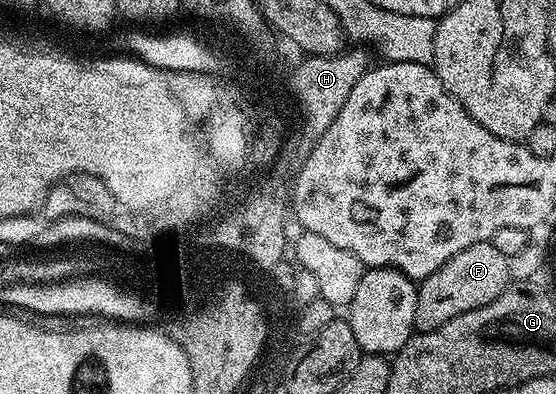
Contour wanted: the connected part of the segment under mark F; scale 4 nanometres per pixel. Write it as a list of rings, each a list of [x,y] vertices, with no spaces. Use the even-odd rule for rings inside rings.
[[[493,242],[467,245],[467,249],[462,249],[455,253],[455,257],[443,261],[435,273],[420,280],[414,328],[417,331],[439,329],[439,325],[447,325],[447,321],[451,321],[451,317],[459,317],[459,313],[471,313],[471,309],[491,305],[491,301],[502,295],[510,283],[509,257],[495,249]]]

